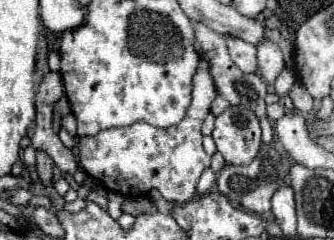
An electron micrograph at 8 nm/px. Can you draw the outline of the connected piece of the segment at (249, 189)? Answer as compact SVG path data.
M262 146L258 156L246 164L246 166L230 166L226 164L220 172L218 172L218 190L230 198L232 204L238 204L254 214L264 214L270 210L270 198L272 194L282 188L286 184L288 172L282 164L282 156L278 154L278 150L274 146Z

